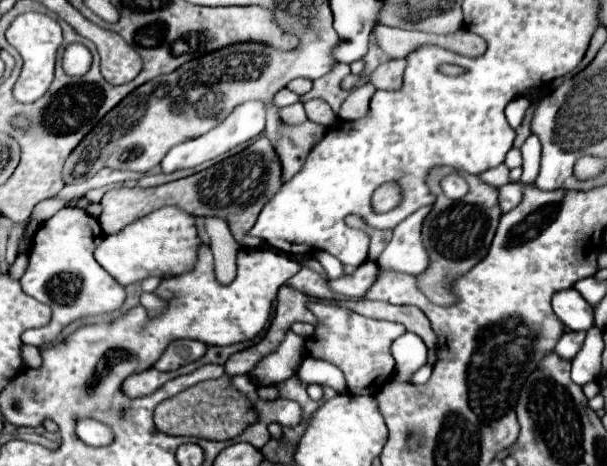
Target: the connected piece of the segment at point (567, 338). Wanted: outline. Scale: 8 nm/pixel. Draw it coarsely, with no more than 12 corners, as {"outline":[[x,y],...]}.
{"outline":[[565,332],[555,346],[559,358],[571,362],[585,334]]}

